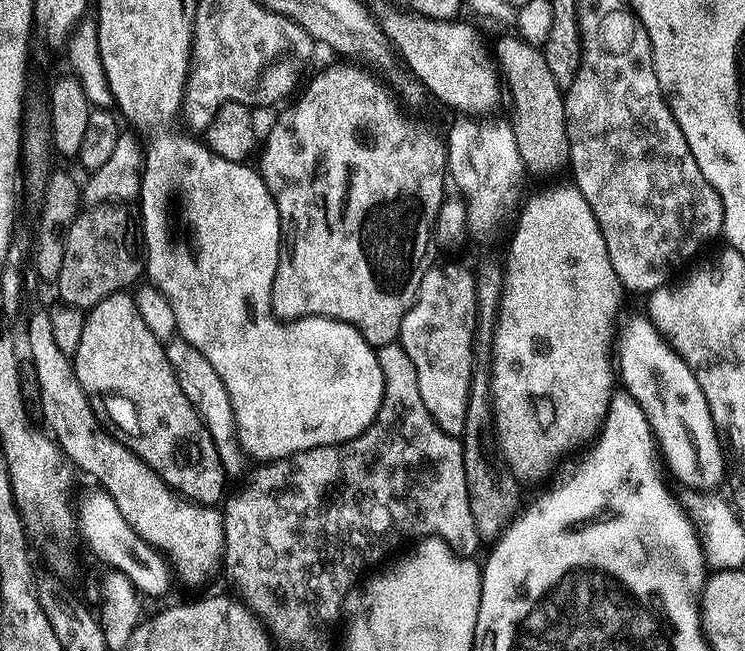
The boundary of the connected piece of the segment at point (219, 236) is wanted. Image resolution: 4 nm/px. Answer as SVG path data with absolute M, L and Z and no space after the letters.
M207 143L200 148L200 160L204 160L204 188L196 192L196 224L172 224L172 228L164 228L160 220L148 220L148 234L142 238L143 247L152 244L152 268L146 272L147 279L155 284L157 290L174 306L174 318L179 339L190 342L218 370L218 378L222 378L222 386L226 386L226 394L230 394L230 406L234 406L236 419L236 434L240 437L240 447L256 462L281 460L292 456L295 452L310 450L321 446L335 446L345 444L360 436L378 414L380 403L384 397L384 371L376 357L377 349L372 348L362 338L362 334L352 324L341 320L331 320L328 316L304 316L300 320L281 322L272 314L272 283L276 277L278 257L282 251L282 237L280 234L280 215L278 206L265 186L263 178L255 167L247 168L247 163L238 160L227 160L217 152L212 151Z

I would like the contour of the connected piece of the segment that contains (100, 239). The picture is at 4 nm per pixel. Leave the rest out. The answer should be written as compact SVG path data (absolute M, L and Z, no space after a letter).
M106 203L87 210L77 215L64 235L62 270L54 282L54 288L60 291L59 299L63 303L85 310L93 308L110 294L131 289L142 276L139 263L136 265L132 260L124 260L120 240L116 237L124 228L124 216L119 212L121 209Z

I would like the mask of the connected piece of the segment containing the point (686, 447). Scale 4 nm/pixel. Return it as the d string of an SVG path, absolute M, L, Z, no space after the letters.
M641 318L636 324L636 329L618 344L618 376L624 384L623 391L635 398L638 406L642 407L644 400L648 400L648 392L664 392L664 408L647 408L644 412L648 425L652 428L652 435L662 453L662 460L668 463L670 471L674 472L684 484L689 484L692 490L712 490L720 479L725 479L726 465L724 452L721 448L722 436L718 430L700 430L700 396L702 387L697 388L664 388L664 368L684 368L688 362L672 349L672 345L660 335L652 321Z

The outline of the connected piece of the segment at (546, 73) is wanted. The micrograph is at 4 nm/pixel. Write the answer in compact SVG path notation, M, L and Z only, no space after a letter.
M511 34L497 42L496 58L501 79L512 76L512 80L504 86L512 96L514 118L511 117L510 123L525 171L532 175L554 172L563 165L565 167L569 161L569 136L565 125L564 95L546 63L543 51Z

